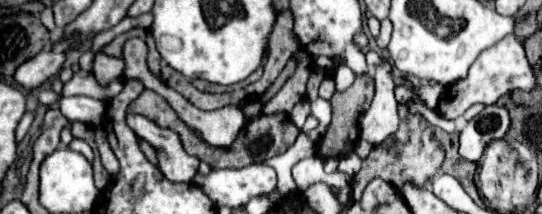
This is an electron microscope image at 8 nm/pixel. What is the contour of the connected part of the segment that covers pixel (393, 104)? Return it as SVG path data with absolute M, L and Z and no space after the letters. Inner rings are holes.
M384 60L374 68L372 80L376 86L374 100L368 112L360 120L360 138L378 146L386 136L396 132L398 128L398 102L394 98L394 82L390 74L390 64Z

